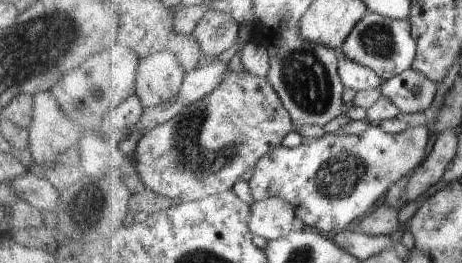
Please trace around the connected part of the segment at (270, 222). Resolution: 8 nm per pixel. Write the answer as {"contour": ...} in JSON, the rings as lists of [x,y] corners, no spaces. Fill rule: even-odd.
{"contour":[[[274,196],[252,205],[248,227],[251,227],[253,235],[260,235],[269,242],[290,234],[296,217],[291,203],[283,197]]]}

